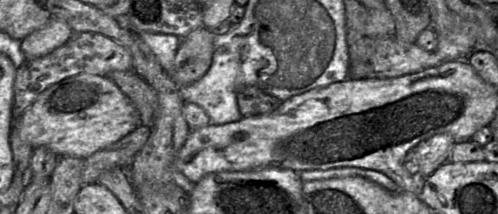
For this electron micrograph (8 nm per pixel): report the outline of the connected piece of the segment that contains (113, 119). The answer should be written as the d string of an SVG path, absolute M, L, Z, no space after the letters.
M79 74L58 82L43 91L17 121L22 140L32 146L47 147L60 157L86 159L121 140L141 125L139 111L132 101L107 76Z

